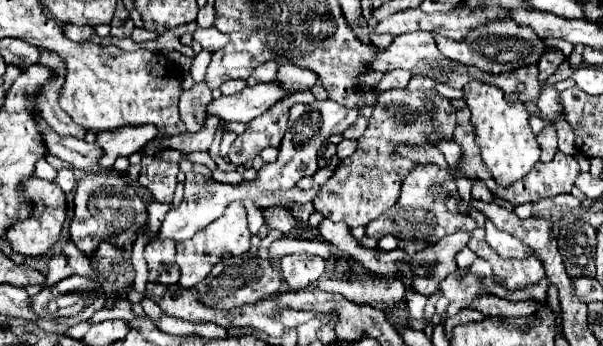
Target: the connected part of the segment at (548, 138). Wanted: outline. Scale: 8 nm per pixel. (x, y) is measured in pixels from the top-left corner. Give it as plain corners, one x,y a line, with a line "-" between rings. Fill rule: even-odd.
546,126
538,136
536,136
536,140
538,140
538,144
541,150
540,160
542,162
550,162
552,158
554,158
554,154
556,154
556,130
554,130
554,126

